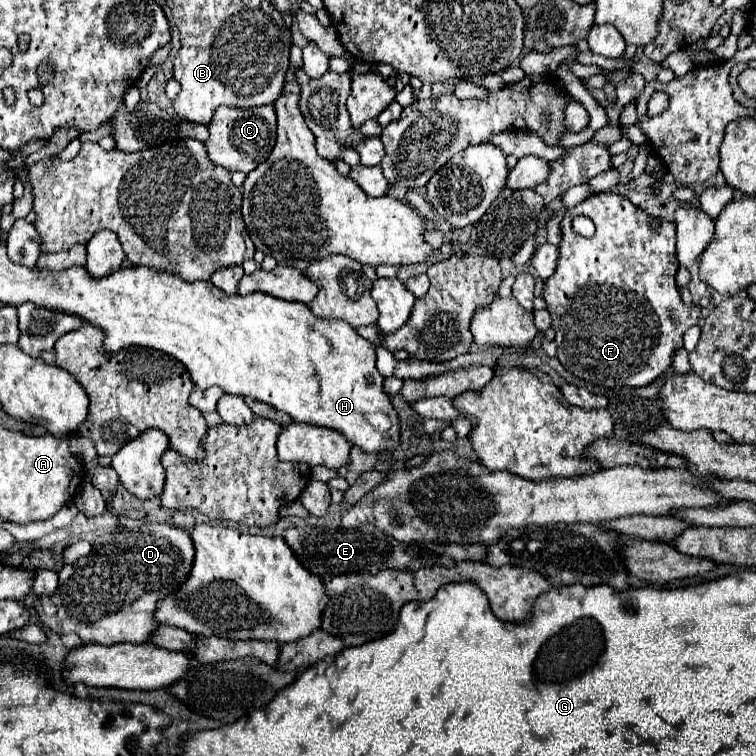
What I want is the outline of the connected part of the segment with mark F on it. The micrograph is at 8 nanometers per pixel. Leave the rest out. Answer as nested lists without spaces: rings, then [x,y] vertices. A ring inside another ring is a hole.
[[[613,192],[591,194],[587,200],[567,210],[561,220],[559,266],[543,286],[543,300],[553,316],[551,328],[555,330],[559,362],[585,382],[605,388],[641,388],[651,384],[669,368],[673,352],[683,348],[683,330],[697,324],[701,308],[697,304],[691,308],[685,306],[675,284],[675,274],[679,270],[679,262],[675,258],[675,224],[659,220],[661,226],[651,228],[651,220],[653,218],[647,212],[631,204],[625,196]],[[575,216],[589,216],[597,228],[595,236],[579,236],[571,226]]]

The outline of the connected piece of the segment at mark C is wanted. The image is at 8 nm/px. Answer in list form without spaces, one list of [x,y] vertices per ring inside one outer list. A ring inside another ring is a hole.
[[[273,104],[255,106],[255,108],[219,106],[215,110],[215,118],[211,120],[211,126],[209,126],[211,136],[205,142],[205,146],[211,162],[227,170],[243,170],[249,174],[271,154],[275,146],[275,130],[277,130],[277,116],[275,116]]]

